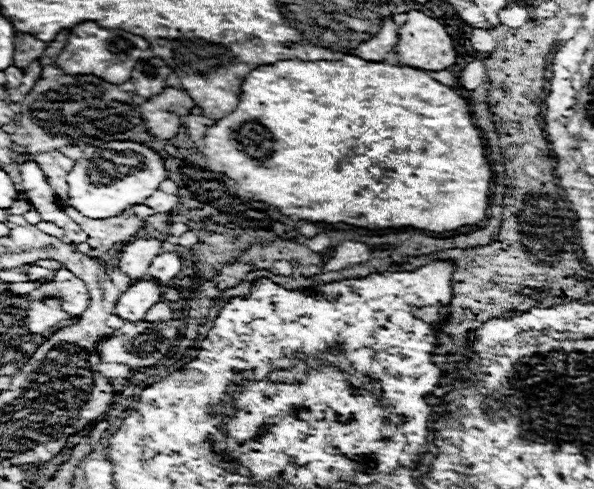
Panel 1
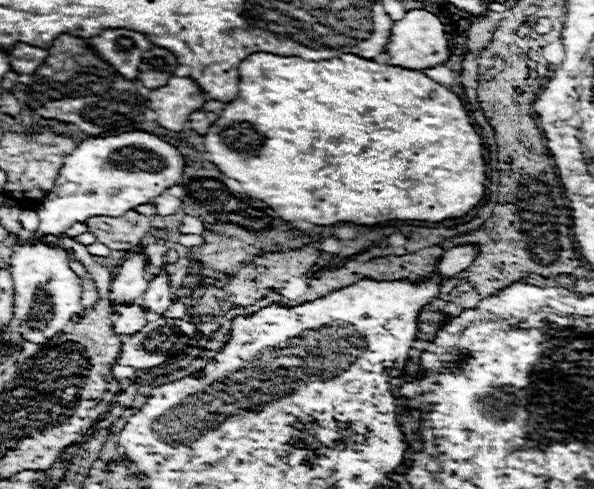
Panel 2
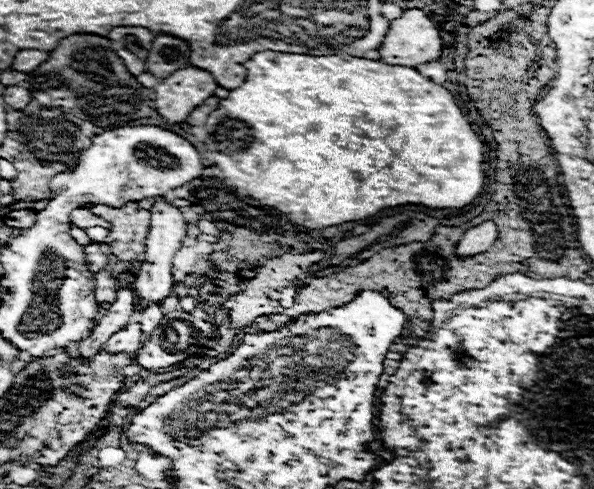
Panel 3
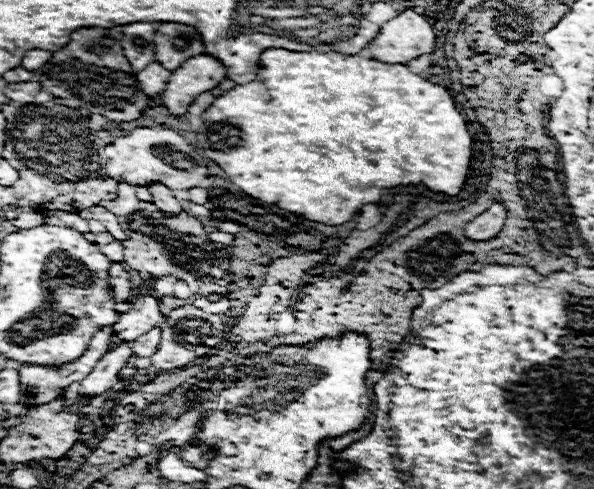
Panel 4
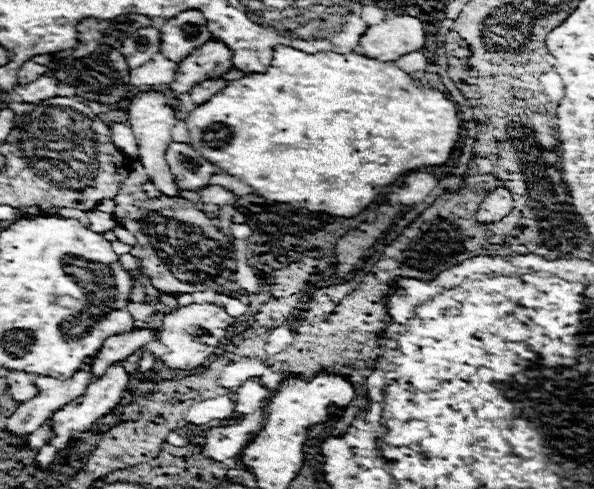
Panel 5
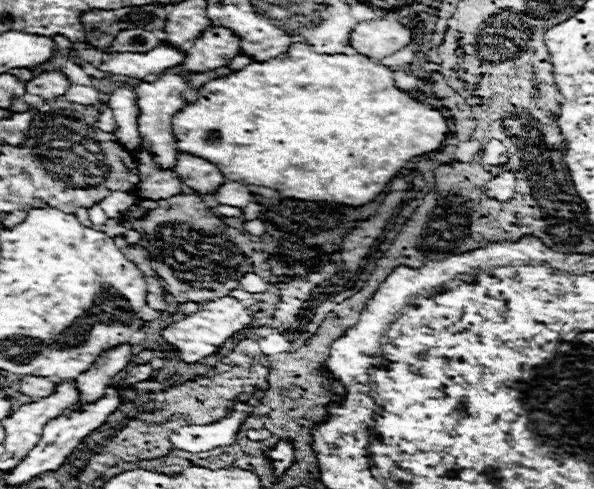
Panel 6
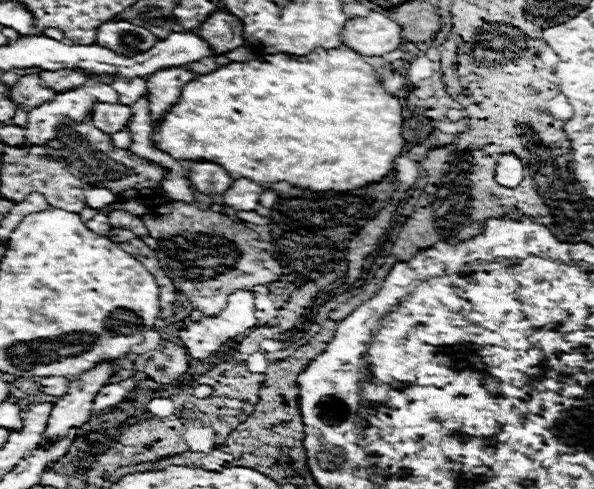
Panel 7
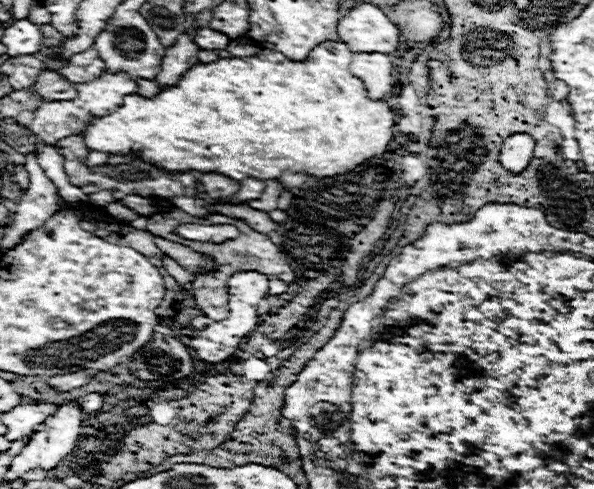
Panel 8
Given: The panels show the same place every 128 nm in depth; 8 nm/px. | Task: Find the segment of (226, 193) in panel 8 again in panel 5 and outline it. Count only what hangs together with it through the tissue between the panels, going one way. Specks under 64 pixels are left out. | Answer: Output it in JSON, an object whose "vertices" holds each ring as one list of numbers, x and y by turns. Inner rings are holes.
{"vertices":[[174,142,168,144,164,158,180,190,200,190,208,186,210,176,214,174,214,164,204,160,190,144]]}

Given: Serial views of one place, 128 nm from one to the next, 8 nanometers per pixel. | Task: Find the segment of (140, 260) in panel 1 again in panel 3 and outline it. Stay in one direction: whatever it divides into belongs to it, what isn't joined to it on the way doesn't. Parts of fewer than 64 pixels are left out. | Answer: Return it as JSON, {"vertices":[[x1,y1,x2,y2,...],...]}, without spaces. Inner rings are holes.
{"vertices":[[122,286,120,292,116,294,116,300,100,314,92,334,76,346,78,354,84,360,90,360,106,344,108,336,112,336,130,322,134,310,136,310,136,294,132,286]]}

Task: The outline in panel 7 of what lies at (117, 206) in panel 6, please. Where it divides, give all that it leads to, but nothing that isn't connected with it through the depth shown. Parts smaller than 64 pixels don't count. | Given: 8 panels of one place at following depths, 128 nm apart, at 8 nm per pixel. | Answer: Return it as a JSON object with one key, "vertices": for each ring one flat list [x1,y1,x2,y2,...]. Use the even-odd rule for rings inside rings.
{"vertices":[[110,212,96,214,92,220,88,220,88,222,86,222,86,226,88,226,92,232,96,232,96,234,108,234,108,232,110,232,108,216,110,216]]}

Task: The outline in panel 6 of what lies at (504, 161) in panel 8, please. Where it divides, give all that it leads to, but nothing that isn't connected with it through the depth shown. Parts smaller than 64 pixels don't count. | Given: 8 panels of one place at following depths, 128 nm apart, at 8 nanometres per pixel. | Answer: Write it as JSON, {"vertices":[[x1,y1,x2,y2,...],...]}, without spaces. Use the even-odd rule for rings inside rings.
{"vertices":[[504,172,496,178,492,178,488,184,486,184,486,196,498,200,498,202,508,202,514,198,514,188,516,188,516,180,512,174]]}

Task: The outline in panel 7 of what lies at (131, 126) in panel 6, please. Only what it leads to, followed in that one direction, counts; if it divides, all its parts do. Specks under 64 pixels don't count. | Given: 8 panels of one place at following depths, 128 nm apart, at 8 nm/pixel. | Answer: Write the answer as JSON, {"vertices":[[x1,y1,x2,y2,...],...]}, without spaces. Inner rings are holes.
{"vertices":[[116,76,112,82,112,88,118,92,120,96,120,104,128,104,132,106,136,100,140,100,146,94,146,80,126,80,122,76],[122,128,120,132,112,134,112,144,116,144,116,148,130,148,132,144,132,134,128,128]]}

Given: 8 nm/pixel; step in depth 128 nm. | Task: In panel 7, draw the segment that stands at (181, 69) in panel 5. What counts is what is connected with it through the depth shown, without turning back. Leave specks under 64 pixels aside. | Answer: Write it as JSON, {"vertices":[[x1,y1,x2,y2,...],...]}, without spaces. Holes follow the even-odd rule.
{"vertices":[[216,10,208,20,196,30,198,36,204,36,208,46,212,48,212,56,220,56,232,52,244,44,242,24,236,16]]}

